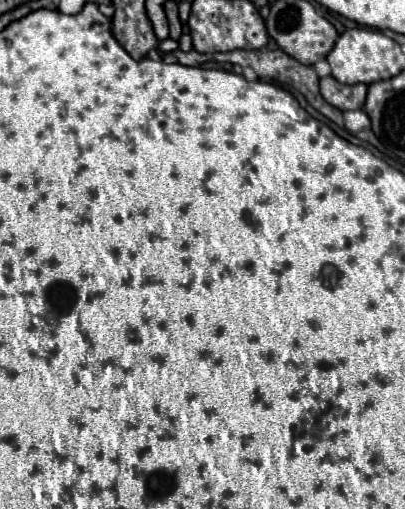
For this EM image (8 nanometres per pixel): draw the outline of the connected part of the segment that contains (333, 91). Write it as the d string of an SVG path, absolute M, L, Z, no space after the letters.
M327 76L327 78L321 78L319 86L321 86L321 96L325 98L325 102L339 108L341 112L363 110L363 106L365 106L365 98L367 98L365 84L345 86L345 84L339 84L335 78Z

